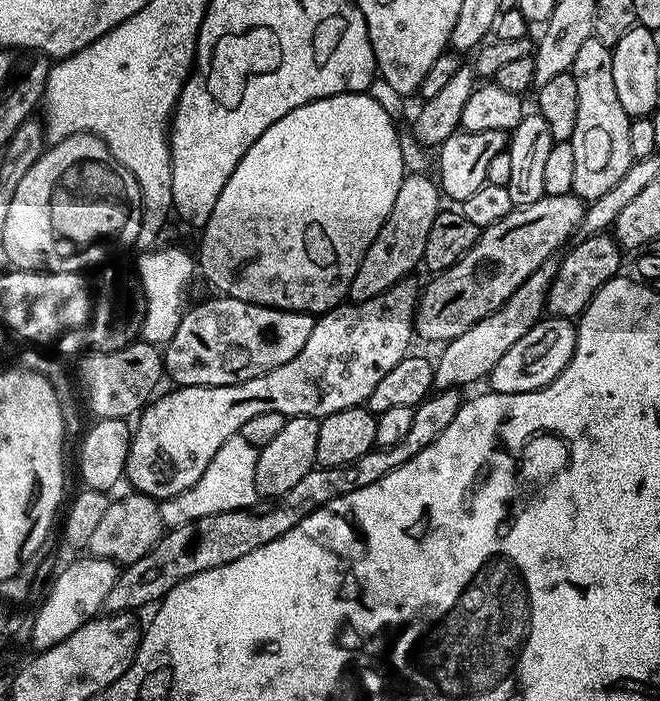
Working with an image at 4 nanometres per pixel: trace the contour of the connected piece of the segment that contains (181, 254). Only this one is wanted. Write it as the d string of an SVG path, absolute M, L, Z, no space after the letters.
M153 246L139 253L136 260L135 275L140 281L144 292L144 324L140 328L143 343L157 346L167 345L174 338L174 330L178 330L180 318L186 311L184 291L192 280L192 275L198 272L198 264L184 248L160 248Z

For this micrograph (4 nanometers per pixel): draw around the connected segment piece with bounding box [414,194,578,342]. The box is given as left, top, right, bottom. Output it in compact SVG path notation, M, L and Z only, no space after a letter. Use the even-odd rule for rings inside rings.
M569 194L565 196L548 196L544 197L533 204L525 204L517 207L506 218L502 218L502 222L498 222L494 226L483 229L480 233L480 238L470 251L466 253L461 260L458 261L452 268L431 277L432 281L428 284L428 289L423 289L419 305L416 309L416 319L414 321L414 332L417 337L420 336L424 340L440 340L439 342L447 342L453 340L458 334L462 334L466 330L470 330L470 326L474 326L482 318L486 318L490 314L494 314L494 310L501 308L506 302L506 298L510 298L510 294L514 294L514 290L518 290L518 286L522 286L522 282L526 282L526 278L530 278L530 274L534 274L534 270L538 270L542 265L549 263L553 259L552 255L559 250L560 246L567 240L568 235L578 228L578 212L576 216L576 204L578 200L575 195Z

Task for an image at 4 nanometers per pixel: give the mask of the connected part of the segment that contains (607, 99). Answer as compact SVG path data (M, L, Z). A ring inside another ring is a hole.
M587 40L578 50L571 66L574 82L578 82L578 122L572 135L574 170L572 192L581 201L595 202L614 190L618 182L630 171L634 163L630 130L632 120L618 102L612 73L612 49L601 40ZM584 199L584 200L583 200Z

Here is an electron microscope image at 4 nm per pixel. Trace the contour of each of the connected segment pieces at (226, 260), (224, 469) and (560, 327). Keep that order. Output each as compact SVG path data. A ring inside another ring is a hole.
M345 92L343 96L331 96L326 100L316 100L283 117L274 123L260 136L258 142L242 158L234 174L226 182L218 202L210 214L208 223L203 225L204 241L200 244L198 264L216 286L217 293L227 294L235 300L245 300L251 304L264 304L268 308L285 308L291 312L323 314L329 308L335 308L348 296L348 285L352 283L354 274L360 268L364 251L374 242L380 228L386 222L394 202L398 198L398 190L406 179L404 172L404 152L400 149L400 140L396 137L393 117L388 115L371 94L363 92Z
M237 434L222 442L222 446L218 446L218 454L210 458L210 466L206 466L206 474L202 474L202 478L198 478L198 482L194 482L192 488L168 500L159 501L165 529L171 530L189 524L210 514L253 507L258 500L254 466L258 466L258 450L250 446L246 438Z
M544 318L539 324L535 324L506 354L498 366L486 377L486 384L491 391L501 392L502 394L518 394L519 392L533 392L539 388L544 388L570 362L574 350L576 349L576 329L577 325L568 318Z

